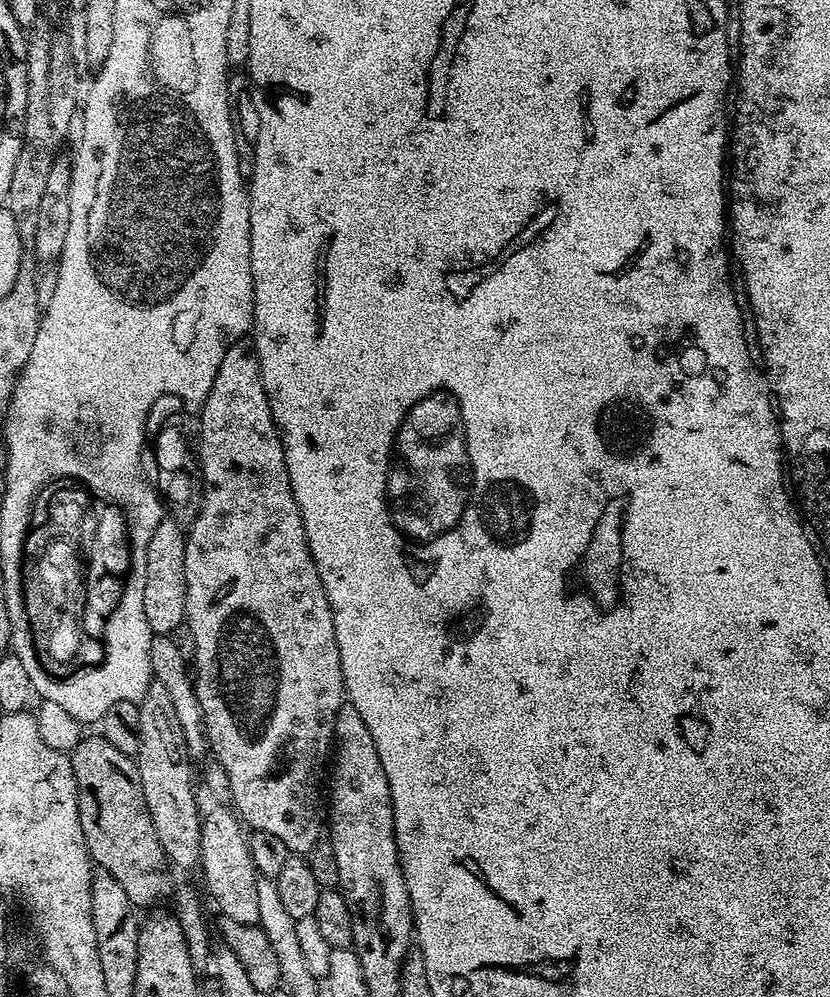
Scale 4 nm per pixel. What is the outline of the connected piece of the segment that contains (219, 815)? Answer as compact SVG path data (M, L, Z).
M212 806L207 813L203 813L200 821L202 830L202 842L200 843L200 864L204 868L204 884L208 887L208 892L212 895L214 903L220 907L218 910L220 916L234 918L234 922L246 922L247 924L259 924L258 918L258 884L256 877L258 875L256 867L250 858L250 848L248 846L248 837L237 813L228 806Z

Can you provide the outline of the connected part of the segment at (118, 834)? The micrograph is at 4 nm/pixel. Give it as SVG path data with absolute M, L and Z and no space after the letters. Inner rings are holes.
M99 734L85 735L80 745L72 749L70 759L76 779L78 814L93 865L101 872L108 872L110 878L116 879L118 886L126 890L126 898L130 898L137 909L143 910L151 904L160 904L167 896L169 899L174 892L173 873L162 850L162 842L158 842L158 834L154 834L154 822L150 822L150 810L146 806L146 794L142 794L142 782L135 759L110 746L110 742L106 742L106 738Z

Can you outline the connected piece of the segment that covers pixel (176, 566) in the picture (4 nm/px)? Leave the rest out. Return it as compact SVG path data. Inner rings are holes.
M162 518L158 530L154 530L146 546L146 586L142 590L142 606L146 610L146 622L152 633L158 636L173 635L176 627L185 623L186 572L185 542L187 535L175 520Z

